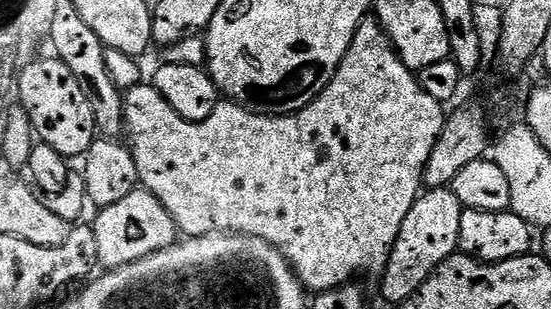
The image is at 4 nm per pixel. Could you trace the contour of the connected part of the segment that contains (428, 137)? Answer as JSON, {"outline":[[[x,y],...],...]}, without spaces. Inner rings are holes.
{"outline":[[[365,20],[362,23],[334,80],[310,105],[302,108],[296,114],[261,116],[259,113],[241,106],[239,102],[222,100],[218,104],[218,108],[214,108],[214,112],[206,120],[188,122],[182,116],[178,116],[178,112],[174,112],[174,108],[170,108],[170,104],[166,104],[166,100],[151,84],[135,86],[122,98],[122,126],[126,134],[128,130],[129,136],[132,137],[130,149],[138,164],[140,186],[150,191],[166,208],[166,212],[170,212],[170,216],[176,222],[177,231],[188,238],[204,238],[213,232],[235,232],[267,242],[268,245],[275,246],[288,259],[289,267],[299,278],[300,285],[308,292],[333,290],[344,286],[357,277],[355,274],[364,274],[367,270],[383,271],[392,246],[398,240],[402,220],[406,220],[406,212],[410,212],[410,208],[422,193],[424,169],[430,160],[434,144],[438,144],[438,140],[442,136],[445,121],[445,107],[438,100],[434,100],[434,96],[430,96],[430,92],[426,92],[420,87],[419,77],[401,60],[395,48],[392,47],[387,32],[375,20]]]}

